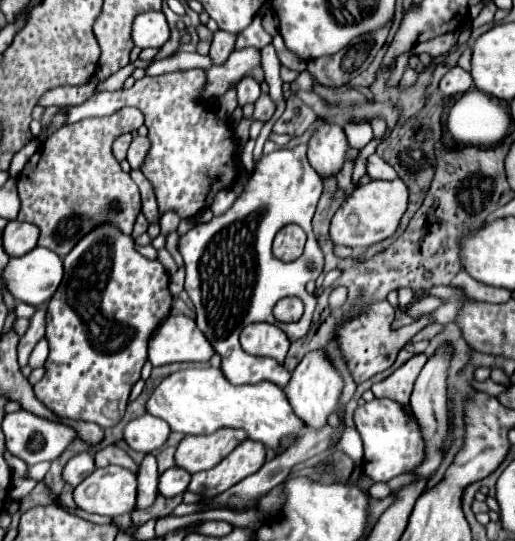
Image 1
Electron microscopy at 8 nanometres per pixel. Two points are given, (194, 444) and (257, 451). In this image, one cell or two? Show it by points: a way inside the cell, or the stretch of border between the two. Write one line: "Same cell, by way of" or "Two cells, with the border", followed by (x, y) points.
Two cells, with the border (192, 474), (212, 469), (247, 438)

